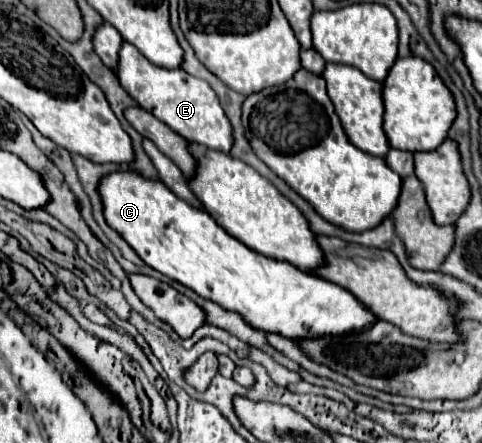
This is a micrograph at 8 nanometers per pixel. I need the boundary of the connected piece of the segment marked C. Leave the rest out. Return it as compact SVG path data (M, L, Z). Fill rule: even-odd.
M116 171L100 179L98 193L102 197L106 223L122 235L122 239L138 253L138 257L158 273L190 287L200 297L206 297L228 311L240 313L254 329L272 331L282 337L316 337L316 335L342 335L346 331L358 331L374 323L374 315L346 289L324 281L298 267L264 257L248 249L238 239L230 237L204 209L198 209L178 199L162 181L146 179L136 171Z

